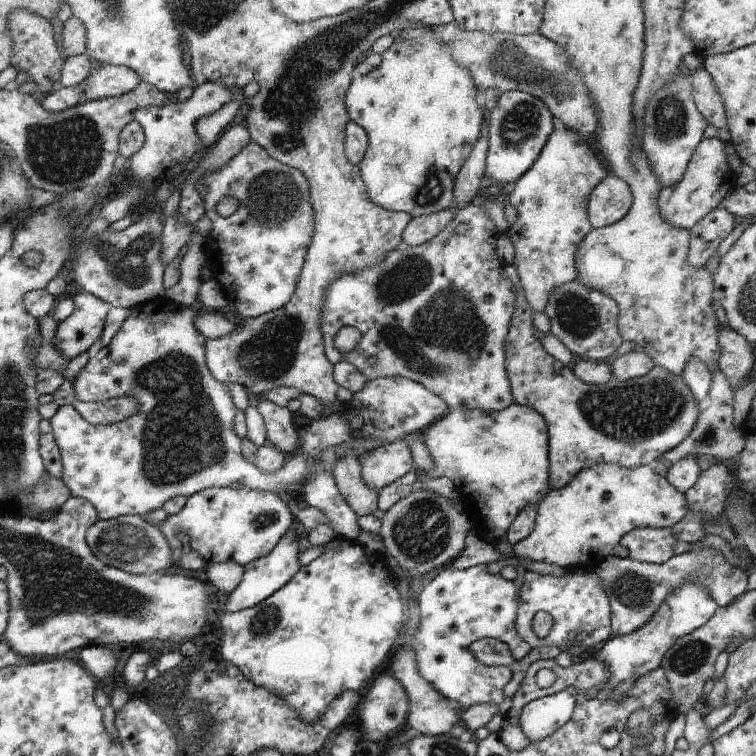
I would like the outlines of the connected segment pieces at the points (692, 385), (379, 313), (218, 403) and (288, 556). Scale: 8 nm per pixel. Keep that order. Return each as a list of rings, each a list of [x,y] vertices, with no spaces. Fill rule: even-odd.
[[[690,357],[685,362],[681,374],[686,386],[694,395],[700,411],[708,408],[709,405],[709,388],[712,382],[711,373],[705,362],[698,360],[696,357]]]
[[[470,202],[465,206],[462,206],[457,212],[457,215],[446,225],[446,228],[437,234],[434,238],[431,238],[428,242],[421,244],[420,246],[408,247],[399,246],[398,248],[390,251],[390,254],[380,261],[377,265],[365,268],[363,271],[358,271],[350,275],[342,275],[337,278],[326,291],[325,300],[323,301],[323,307],[321,312],[321,331],[323,334],[323,349],[326,358],[333,364],[346,361],[347,363],[355,366],[364,376],[367,376],[369,380],[384,378],[384,377],[402,377],[425,386],[430,392],[433,392],[436,396],[439,396],[448,406],[449,409],[476,409],[487,413],[498,412],[504,410],[507,406],[516,402],[514,400],[511,384],[509,383],[508,373],[505,367],[505,352],[504,341],[510,321],[515,307],[516,294],[512,293],[510,288],[513,286],[512,279],[505,274],[504,264],[497,255],[497,242],[498,237],[502,232],[496,229],[494,221],[490,219],[488,213],[486,213],[481,203],[473,204]],[[458,224],[466,224],[468,230],[464,234],[458,234],[456,226]],[[344,326],[354,326],[356,330],[360,330],[362,338],[358,345],[351,351],[342,353],[339,349],[334,347],[334,336]]]
[[[166,296],[153,300],[149,304],[139,305],[133,307],[126,320],[122,323],[121,329],[114,334],[113,339],[108,346],[102,347],[95,358],[91,358],[85,367],[81,370],[79,376],[73,382],[75,388],[75,398],[85,403],[102,402],[116,397],[133,396],[138,399],[140,403],[140,410],[130,418],[117,422],[116,424],[109,424],[106,426],[93,425],[86,422],[78,411],[71,405],[61,406],[55,415],[49,420],[52,425],[54,438],[61,454],[61,463],[63,466],[61,472],[62,482],[70,489],[72,497],[82,497],[94,505],[97,510],[97,515],[100,520],[115,519],[124,515],[138,515],[148,514],[158,508],[174,497],[189,497],[193,494],[202,492],[204,489],[212,487],[248,487],[249,489],[268,491],[278,494],[280,491],[296,495],[302,490],[301,482],[306,474],[308,468],[307,456],[303,452],[298,452],[296,456],[289,457],[286,460],[282,469],[275,473],[262,472],[254,463],[247,461],[241,451],[241,438],[235,433],[234,417],[238,409],[232,401],[232,395],[228,385],[218,382],[212,376],[210,369],[207,367],[205,359],[205,336],[197,329],[195,325],[195,318],[197,317],[193,307],[185,307],[177,305],[170,301]]]
[[[298,525],[288,529],[286,534],[282,535],[278,544],[266,556],[254,559],[244,567],[242,582],[238,584],[236,590],[228,595],[226,611],[236,612],[256,606],[256,604],[280,590],[285,584],[288,584],[291,578],[294,578],[301,567],[298,554],[306,545],[303,541],[300,541],[302,537],[300,534]]]

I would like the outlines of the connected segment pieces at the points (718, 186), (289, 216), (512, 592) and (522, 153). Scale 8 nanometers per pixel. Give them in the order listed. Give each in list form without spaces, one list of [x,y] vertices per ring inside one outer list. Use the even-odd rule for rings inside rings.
[[[702,139],[694,150],[682,180],[676,186],[662,188],[657,200],[661,217],[672,226],[689,231],[699,220],[716,209],[724,195],[737,184],[737,175],[728,167],[725,141]]]
[[[251,140],[246,146],[243,146],[243,149],[237,155],[234,155],[219,169],[216,169],[215,171],[208,171],[207,173],[202,173],[195,180],[194,184],[196,185],[198,182],[204,182],[206,185],[206,194],[204,194],[203,198],[203,205],[205,206],[204,212],[212,221],[212,231],[206,237],[206,266],[209,267],[213,273],[212,278],[216,279],[222,285],[222,288],[224,289],[229,302],[234,304],[234,308],[236,308],[236,310],[242,314],[244,319],[247,319],[248,317],[256,318],[257,316],[278,310],[285,304],[288,304],[290,299],[293,297],[297,285],[297,280],[299,279],[299,274],[301,273],[305,261],[305,256],[314,234],[314,209],[312,208],[312,205],[309,201],[309,182],[306,180],[304,174],[302,174],[302,172],[300,172],[298,169],[286,166],[279,160],[272,158],[266,152],[266,150],[262,148],[262,146]],[[225,196],[230,196],[230,198],[238,200],[239,204],[235,213],[227,218],[223,218],[215,210],[216,203]]]
[[[483,564],[457,571],[449,566],[438,573],[417,597],[421,619],[411,645],[415,650],[419,673],[441,695],[457,703],[463,710],[480,703],[500,706],[504,700],[504,686],[512,678],[510,666],[489,667],[474,659],[470,651],[472,642],[482,638],[496,638],[500,642],[506,642],[515,661],[522,660],[532,650],[532,647],[519,637],[514,623],[519,607],[519,594],[520,589],[516,588],[512,580],[504,579],[500,573],[491,574],[488,565]]]
[[[522,91],[502,93],[490,113],[489,149],[484,176],[487,175],[496,184],[515,183],[536,162],[553,131],[552,118],[553,114],[539,98]]]

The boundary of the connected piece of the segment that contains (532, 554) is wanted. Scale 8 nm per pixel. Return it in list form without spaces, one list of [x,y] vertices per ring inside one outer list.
[[[598,463],[591,467],[586,467],[584,470],[578,471],[578,474],[573,476],[573,479],[562,488],[552,489],[550,492],[539,502],[536,512],[537,519],[535,522],[534,530],[525,539],[517,542],[513,546],[513,551],[522,558],[533,560],[533,562],[548,562],[548,564],[554,564],[554,566],[562,566],[562,568],[572,567],[595,567],[597,562],[600,562],[604,557],[614,555],[620,558],[628,557],[629,550],[621,543],[622,537],[628,534],[631,530],[638,527],[652,527],[652,528],[666,528],[674,526],[677,522],[680,522],[687,513],[686,499],[684,493],[676,490],[666,477],[662,477],[654,471],[650,465],[640,465],[639,467],[626,468],[620,466],[618,463]]]

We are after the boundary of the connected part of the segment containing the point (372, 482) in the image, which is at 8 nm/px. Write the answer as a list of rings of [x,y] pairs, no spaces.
[[[400,440],[382,444],[377,449],[358,453],[360,476],[373,491],[392,484],[406,473],[417,470],[410,447]]]

